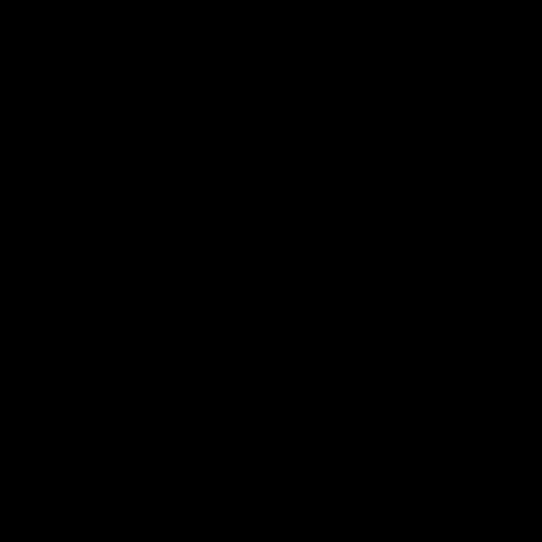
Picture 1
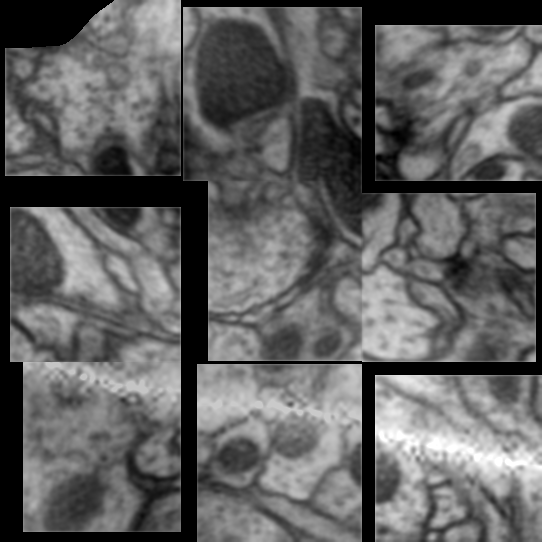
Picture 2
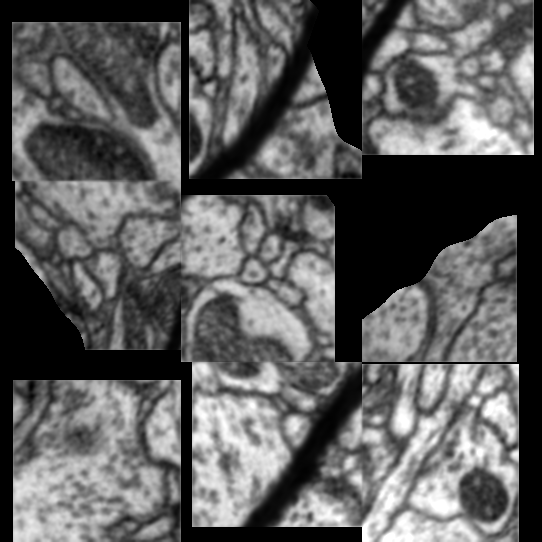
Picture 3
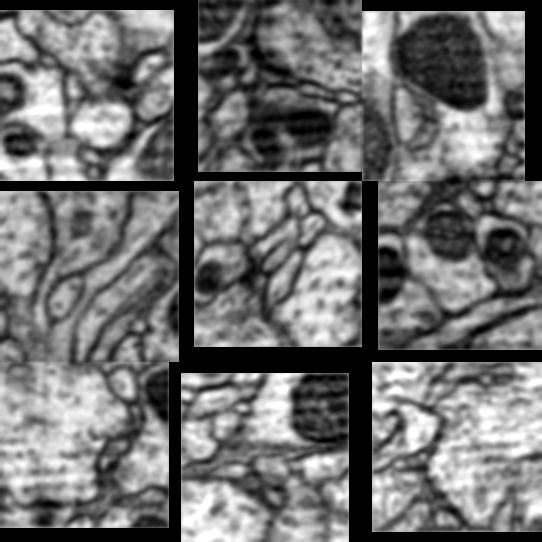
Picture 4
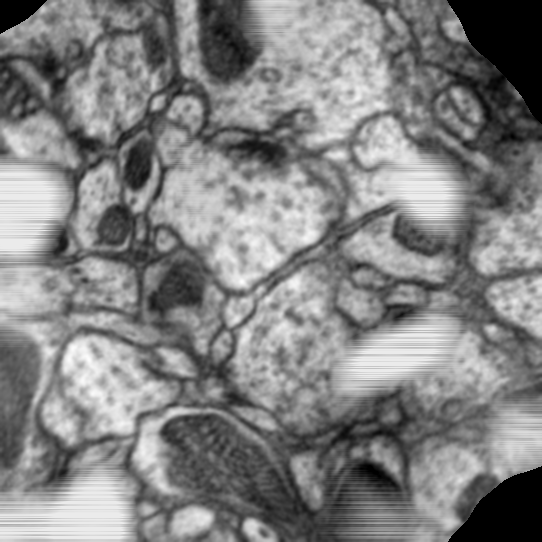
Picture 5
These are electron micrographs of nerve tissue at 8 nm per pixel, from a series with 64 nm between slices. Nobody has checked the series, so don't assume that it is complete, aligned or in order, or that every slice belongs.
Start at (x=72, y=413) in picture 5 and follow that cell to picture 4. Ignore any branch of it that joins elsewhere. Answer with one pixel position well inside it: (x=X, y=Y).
(x=280, y=284)

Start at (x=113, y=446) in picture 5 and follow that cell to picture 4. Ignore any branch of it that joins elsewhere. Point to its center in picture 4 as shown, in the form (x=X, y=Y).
(x=272, y=262)

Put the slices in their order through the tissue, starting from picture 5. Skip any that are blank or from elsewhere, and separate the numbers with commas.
5, 2, 3, 4

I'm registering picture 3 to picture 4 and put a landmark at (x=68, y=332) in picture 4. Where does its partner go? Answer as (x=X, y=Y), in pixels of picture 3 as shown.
(x=258, y=42)

